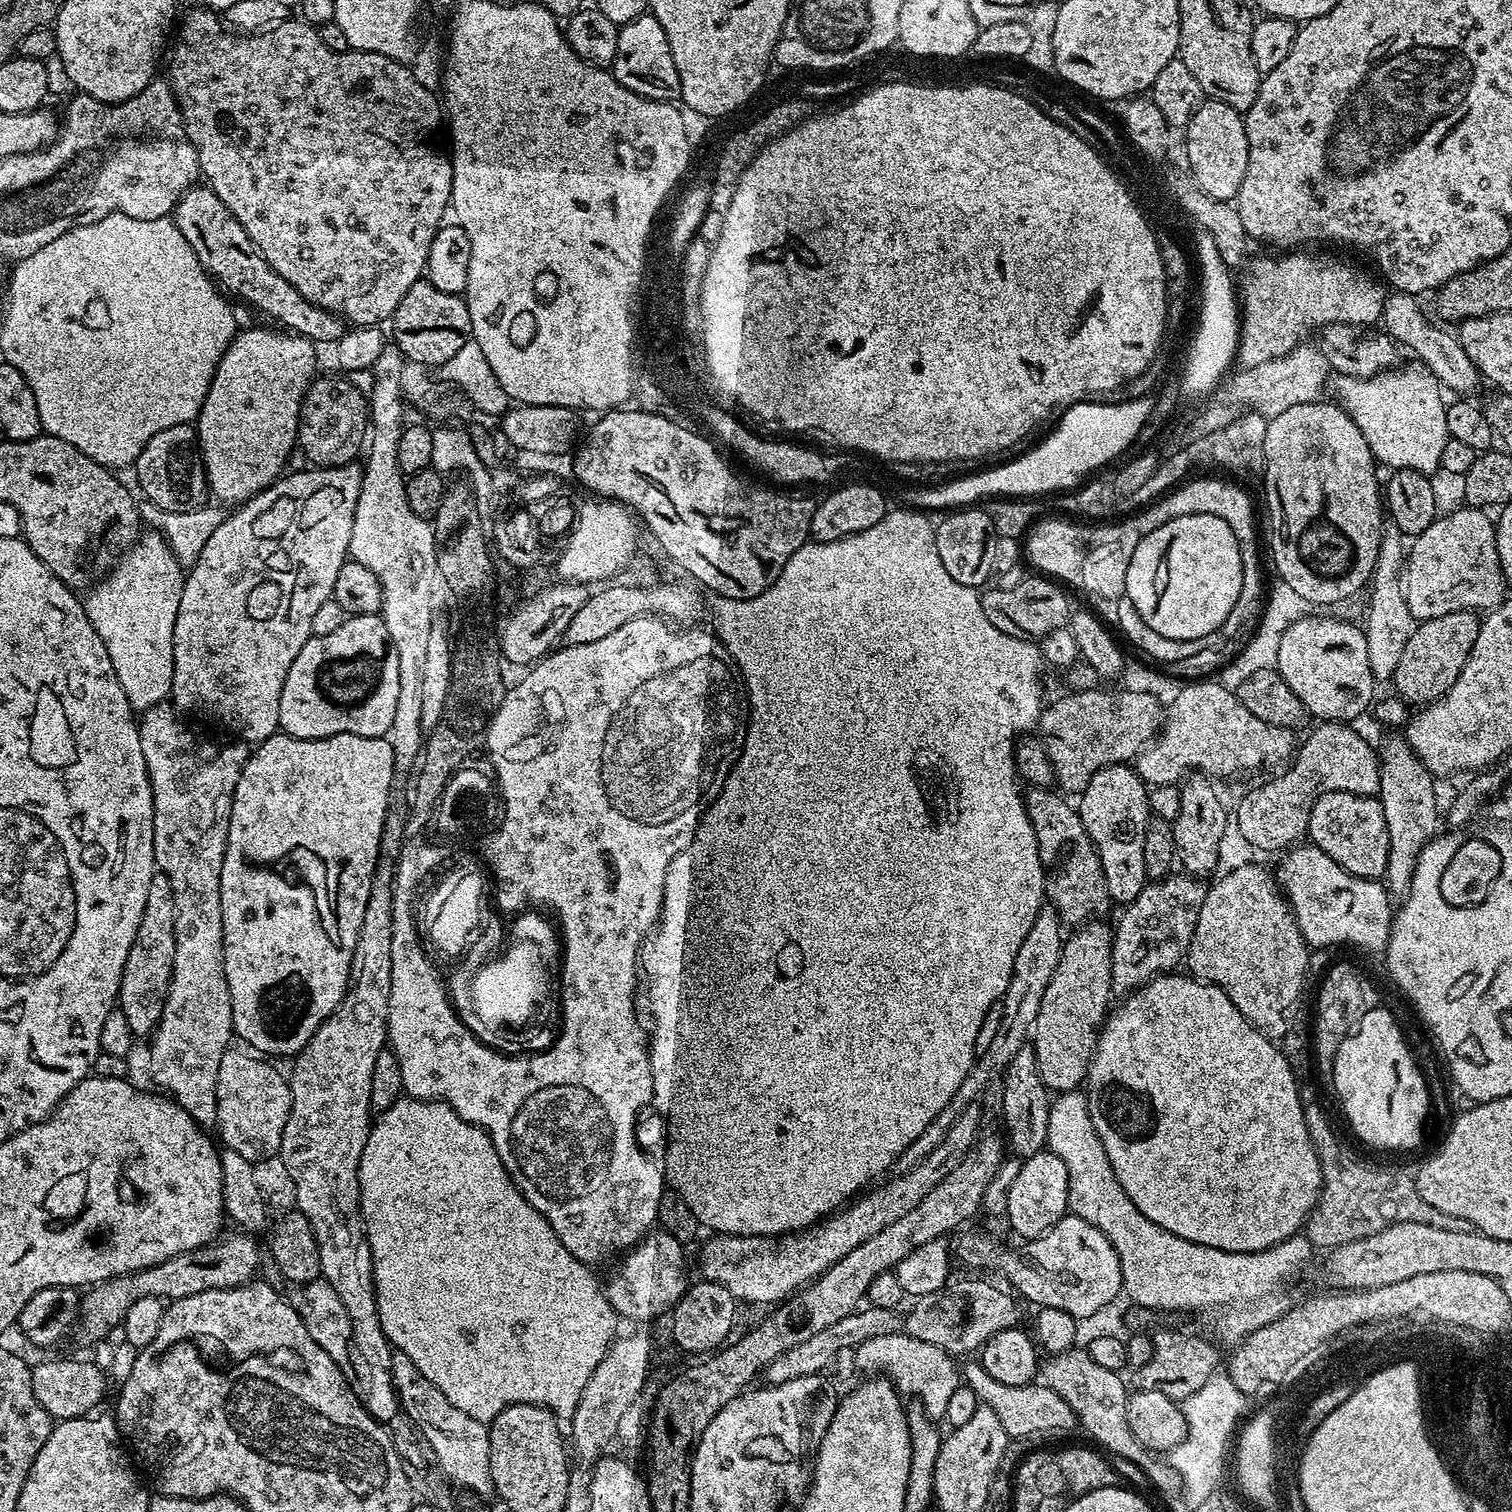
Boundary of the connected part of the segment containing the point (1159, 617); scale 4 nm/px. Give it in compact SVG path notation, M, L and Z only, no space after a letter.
M1190 514L1158 526L1158 530L1138 542L1138 550L1134 550L1134 558L1130 558L1130 570L1126 570L1126 598L1150 630L1166 638L1193 640L1217 632L1222 622L1226 622L1226 614L1230 614L1234 602L1238 602L1243 577L1234 530L1217 516Z

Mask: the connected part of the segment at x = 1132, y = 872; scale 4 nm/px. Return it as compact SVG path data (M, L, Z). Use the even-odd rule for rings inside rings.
M1109 764L1098 770L1094 778L1090 778L1090 786L1079 797L1078 811L1086 826L1086 834L1092 839L1093 846L1100 859L1104 871L1106 890L1112 895L1117 905L1127 906L1144 889L1146 883L1146 863L1143 861L1143 842L1145 841L1146 826L1150 813L1148 810L1148 788L1145 781L1136 773L1135 767L1123 764Z

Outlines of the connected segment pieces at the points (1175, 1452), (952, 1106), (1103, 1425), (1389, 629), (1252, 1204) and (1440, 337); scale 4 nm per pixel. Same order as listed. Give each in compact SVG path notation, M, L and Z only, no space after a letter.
M1226 1374L1211 1376L1198 1394L1190 1394L1190 1398L1182 1401L1188 1433L1185 1434L1184 1441L1174 1446L1166 1456L1168 1467L1176 1473L1182 1485L1182 1496L1196 1496L1196 1500L1203 1500L1208 1494L1221 1487L1220 1479L1224 1476L1224 1455L1227 1452L1229 1455L1234 1433L1245 1419L1244 1411L1247 1410L1248 1404L1249 1401L1237 1387L1232 1386L1232 1379Z
M1051 906L1041 908L1030 926L1030 934L1026 934L1026 938L1022 938L1022 947L1019 948L1018 954L1014 958L1014 974L1004 992L998 1034L994 1034L994 1042L990 1042L988 1049L977 1055L971 1072L962 1082L962 1086L958 1086L952 1102L944 1107L942 1114L938 1114L938 1118L934 1118L934 1122L930 1122L930 1126L926 1126L926 1130L897 1158L894 1165L897 1173L909 1172L914 1166L921 1164L941 1144L946 1138L950 1126L954 1126L957 1115L977 1103L976 1099L979 1098L980 1091L996 1075L997 1079L1007 1069L1014 1054L1018 1054L1018 1050L1029 1039L1030 1033L1036 1027L1038 1010L1042 1006L1042 994L1046 994L1046 986L1050 986L1050 978L1058 966L1060 950L1066 939L1065 933L1062 934L1060 931L1062 931L1062 925L1055 908Z
M1073 1346L1067 1352L1058 1352L1047 1357L1048 1361L1042 1364L1042 1380L1048 1385L1050 1390L1054 1390L1066 1400L1068 1406L1076 1415L1077 1425L1082 1429L1085 1428L1105 1453L1112 1456L1121 1456L1127 1460L1133 1460L1138 1465L1145 1463L1146 1449L1138 1442L1138 1438L1134 1438L1134 1434L1130 1430L1130 1422L1128 1421L1128 1397L1129 1389L1124 1389L1124 1376L1114 1370L1106 1370L1102 1366L1098 1366L1098 1362L1094 1362L1094 1358L1090 1358L1090 1354L1083 1347Z
M1385 523L1370 581L1372 593L1368 596L1368 621L1362 624L1366 638L1366 654L1370 654L1370 670L1377 682L1391 681L1392 675L1398 670L1398 662L1402 659L1402 650L1406 650L1406 642L1410 642L1414 627L1402 583L1402 573L1406 568L1406 544L1403 542L1405 543L1402 533L1397 530L1396 525Z
M1165 974L1157 976L1149 984L1143 985L1131 993L1123 1001L1121 1008L1113 1007L1110 1015L1105 1019L1104 1026L1100 1030L1100 1035L1096 1037L1096 1051L1092 1053L1092 1061L1088 1064L1088 1075L1086 1077L1086 1095L1088 1097L1088 1109L1090 1110L1090 1118L1094 1122L1094 1130L1098 1134L1098 1138L1102 1142L1102 1146L1106 1150L1106 1154L1110 1158L1110 1166L1114 1170L1114 1174L1118 1178L1118 1182L1122 1186L1122 1190L1126 1190L1126 1194L1134 1202L1134 1206L1142 1214L1146 1214L1146 1218L1150 1218L1150 1222L1154 1222L1158 1226L1162 1226L1170 1234L1186 1238L1195 1244L1202 1246L1210 1246L1211 1248L1221 1248L1227 1252L1261 1252L1267 1248L1272 1248L1276 1244L1281 1244L1284 1240L1290 1240L1297 1235L1305 1227L1306 1221L1312 1214L1313 1208L1316 1207L1317 1200L1320 1199L1320 1183L1322 1182L1322 1174L1320 1173L1320 1159L1314 1150L1314 1146L1310 1142L1310 1134L1306 1130L1306 1118L1304 1117L1305 1101L1300 1100L1300 1088L1298 1079L1287 1064L1286 1058L1283 1056L1281 1049L1277 1047L1268 1037L1263 1036L1257 1028L1250 1022L1246 1022L1246 1018L1242 1018L1242 1014L1238 1014L1238 1006L1234 1006L1234 1002L1230 1002L1230 998L1226 998L1226 994L1218 986L1213 984L1205 984L1204 981L1193 978L1191 975L1176 976L1180 974Z
M1394 292L1384 301L1382 324L1386 333L1401 347L1412 348L1417 361L1425 364L1443 389L1456 392L1458 396L1470 396L1480 383L1480 375L1462 349L1459 337L1448 331L1429 324L1425 314L1416 302L1417 297L1411 293Z

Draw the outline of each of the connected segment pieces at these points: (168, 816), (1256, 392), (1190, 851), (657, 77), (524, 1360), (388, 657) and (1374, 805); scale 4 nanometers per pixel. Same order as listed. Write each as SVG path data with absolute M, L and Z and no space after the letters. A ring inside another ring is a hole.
M165 702L150 706L138 720L152 787L154 858L157 869L170 882L176 911L172 981L162 1018L147 1041L148 1072L157 1089L181 1104L196 1124L208 1130L216 1124L218 1114L218 1066L229 1051L228 1043L234 1040L232 1003L224 973L220 879L234 790L250 748L244 742L219 748L208 740L199 740L179 718L177 709Z
M1303 344L1297 347L1292 353L1292 359L1294 359L1294 364L1292 365L1289 364L1289 359L1282 358L1259 363L1257 367L1239 369L1240 372L1229 377L1229 380L1231 380L1227 390L1224 390L1225 397L1240 402L1245 409L1260 412L1269 418L1277 416L1283 410L1288 410L1290 406L1315 403L1321 397L1319 395L1322 392L1326 376L1331 371L1331 364L1326 359L1324 352L1313 345L1310 347L1310 344Z
M1193 771L1179 781L1181 801L1178 818L1171 821L1173 841L1179 859L1184 859L1183 871L1187 875L1205 878L1216 868L1220 860L1220 843L1224 840L1224 831L1230 828L1230 812L1224 809L1220 796L1211 779L1204 773Z
M651 14L634 18L629 24L619 25L618 50L612 59L610 71L616 81L626 90L634 90L634 94L645 96L651 100L680 100L680 75L674 66L674 58L670 50L670 42L666 30Z
M404 1094L394 1102L394 1106L371 1121L356 1177L360 1183L364 1235L368 1238L372 1255L378 1318L389 1345L395 1351L406 1354L406 1358L410 1358L410 1362L414 1362L414 1366L418 1366L418 1370L422 1370L422 1374L426 1374L426 1378L430 1378L430 1382L434 1382L434 1386L438 1386L438 1390L442 1390L442 1394L446 1394L446 1398L470 1418L490 1422L512 1404L536 1404L547 1408L557 1418L571 1418L582 1398L582 1390L586 1390L586 1382L590 1382L598 1362L602 1362L608 1347L617 1339L618 1317L604 1296L601 1281L596 1281L592 1273L595 1271L562 1246L558 1234L554 1234L552 1223L541 1212L534 1210L534 1206L530 1206L528 1199L516 1189L488 1133L463 1120L443 1100L417 1100Z
M379 615L348 616L338 630L331 634L308 637L306 646L298 650L298 658L294 658L294 666L290 666L290 674L286 674L286 682L282 686L280 699L280 728L295 740L321 740L327 736L337 736L343 732L359 736L387 737L390 726L394 722L394 710L398 707L398 650L394 650L394 642L390 642L390 630L386 630L383 619Z
M1327 792L1314 802L1308 815L1307 839L1316 844L1351 876L1367 880L1383 877L1387 870L1388 834L1383 806L1376 796Z

